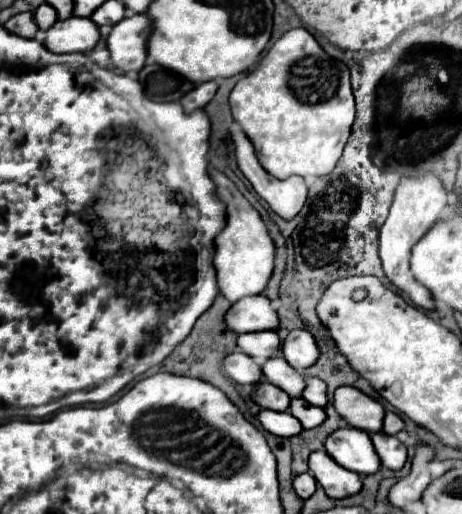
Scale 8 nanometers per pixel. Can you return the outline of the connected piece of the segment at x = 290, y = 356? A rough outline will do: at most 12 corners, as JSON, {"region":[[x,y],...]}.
{"region":[[292,330],[282,344],[286,362],[306,370],[320,356],[312,334]]}

